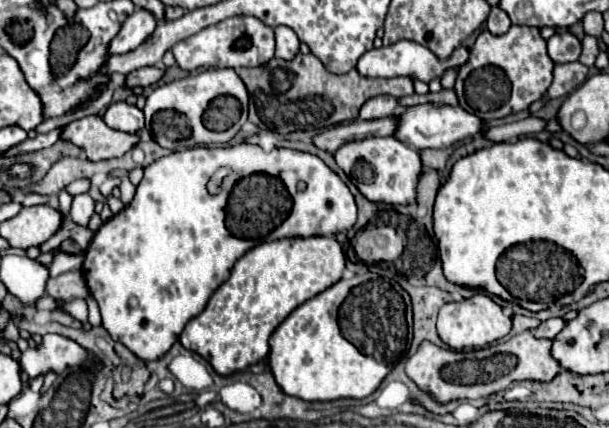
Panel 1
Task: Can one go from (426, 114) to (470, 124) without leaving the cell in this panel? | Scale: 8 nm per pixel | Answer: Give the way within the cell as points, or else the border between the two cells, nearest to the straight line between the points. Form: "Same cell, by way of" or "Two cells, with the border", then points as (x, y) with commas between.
Same cell, by way of (433, 125)

